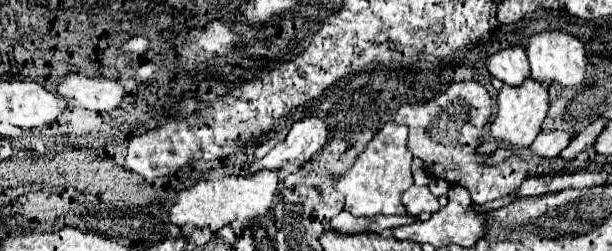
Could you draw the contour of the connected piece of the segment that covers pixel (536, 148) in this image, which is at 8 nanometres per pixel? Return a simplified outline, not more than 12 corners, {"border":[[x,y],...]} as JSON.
{"border":[[541,131],[531,151],[557,157],[571,141],[563,131]]}

